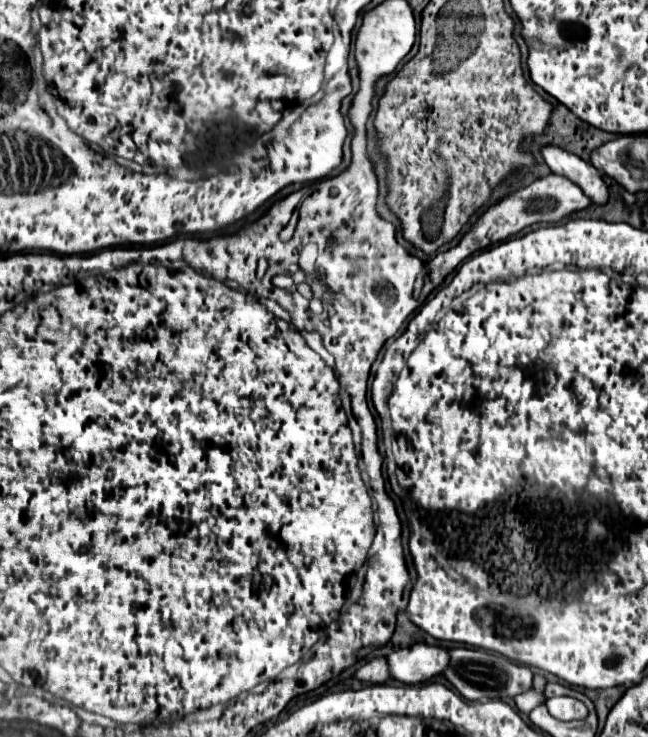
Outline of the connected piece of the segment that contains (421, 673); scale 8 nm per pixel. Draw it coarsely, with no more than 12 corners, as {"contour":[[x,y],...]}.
{"contour":[[413,644],[387,656],[403,684],[447,670],[449,648]]}

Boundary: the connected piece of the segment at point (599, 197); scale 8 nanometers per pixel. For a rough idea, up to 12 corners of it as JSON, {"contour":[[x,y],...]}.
{"contour":[[545,146],[555,174],[575,182],[593,204],[607,204],[601,172],[579,156]]}

